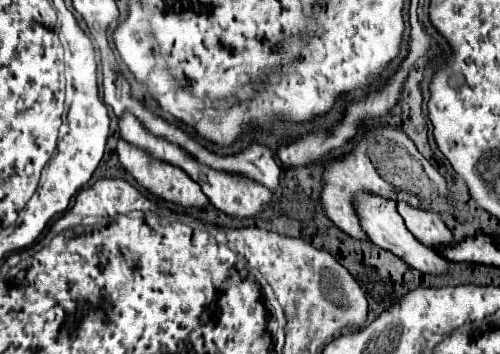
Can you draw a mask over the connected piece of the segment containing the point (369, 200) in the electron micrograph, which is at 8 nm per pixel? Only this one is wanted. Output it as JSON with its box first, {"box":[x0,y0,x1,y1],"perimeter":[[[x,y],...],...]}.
{"box":[355,191,447,273],"perimeter":[[[359,191],[359,195],[355,195],[355,209],[359,211],[359,221],[361,221],[363,233],[367,233],[367,237],[375,245],[395,253],[397,257],[401,257],[405,263],[409,263],[411,267],[415,267],[421,273],[443,273],[447,269],[447,261],[441,255],[437,255],[431,247],[423,247],[423,243],[419,243],[409,233],[409,229],[405,227],[401,215],[395,209],[395,201],[383,199],[379,195],[371,195],[367,191]]]}

